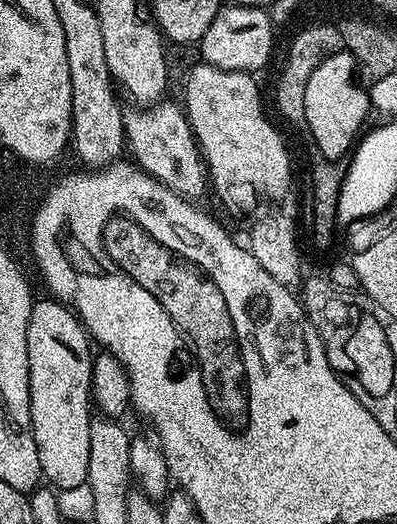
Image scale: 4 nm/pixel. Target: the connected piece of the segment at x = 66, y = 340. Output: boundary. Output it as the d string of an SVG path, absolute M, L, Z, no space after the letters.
M55 298L47 299L37 299L33 303L30 322L26 326L30 422L44 480L59 490L88 483L86 466L90 462L94 351L88 333L71 307Z

